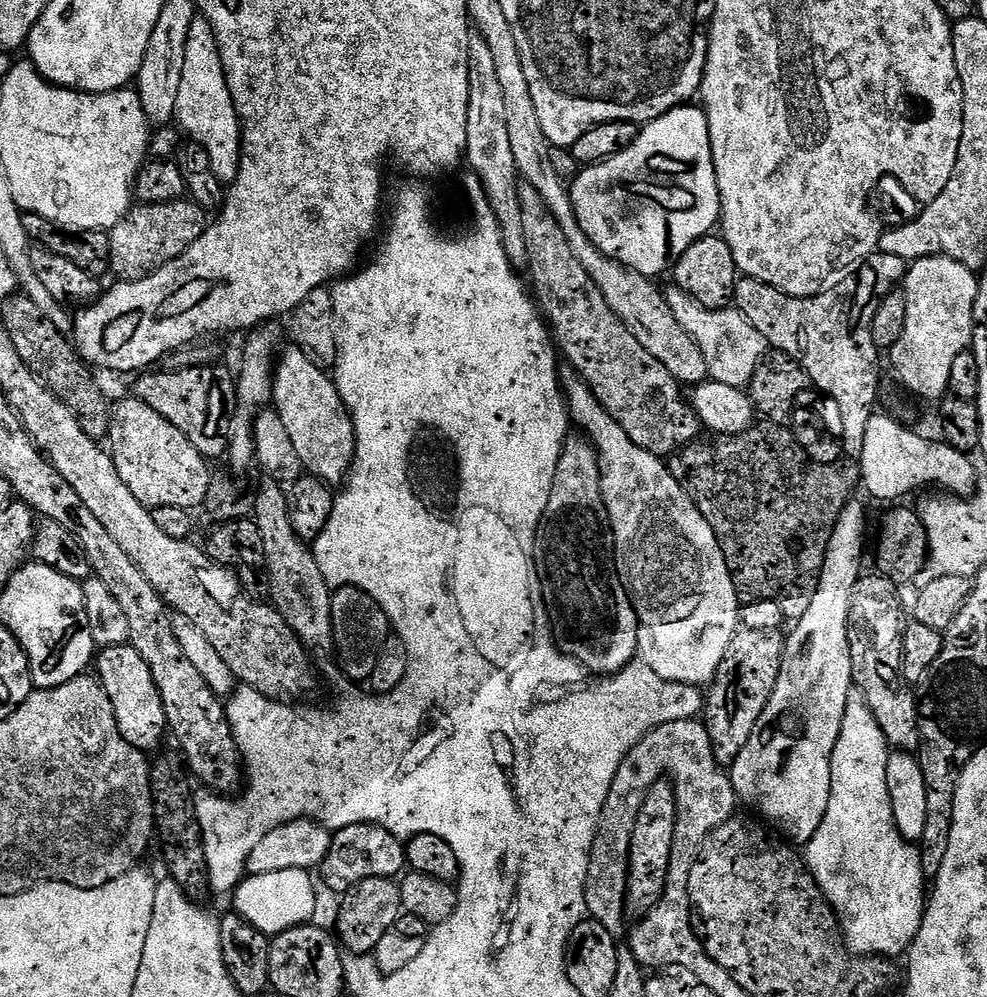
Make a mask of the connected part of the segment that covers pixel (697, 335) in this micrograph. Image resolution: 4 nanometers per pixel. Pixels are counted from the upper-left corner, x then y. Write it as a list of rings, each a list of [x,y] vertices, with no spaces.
[[[687,298],[679,299],[671,301],[672,311],[676,313],[677,322],[688,331],[690,338],[696,343],[698,350],[702,350],[709,377],[722,386],[747,389],[770,352],[762,334],[758,334],[758,330],[754,330],[754,326],[750,326],[747,318],[734,306],[702,310],[700,305],[693,304]]]

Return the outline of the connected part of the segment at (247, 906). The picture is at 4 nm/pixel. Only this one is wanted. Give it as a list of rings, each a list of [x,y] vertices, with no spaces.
[[[302,868],[249,875],[236,886],[234,912],[269,938],[307,925],[311,921],[308,919],[316,912],[316,888],[312,885],[312,875],[311,871]]]

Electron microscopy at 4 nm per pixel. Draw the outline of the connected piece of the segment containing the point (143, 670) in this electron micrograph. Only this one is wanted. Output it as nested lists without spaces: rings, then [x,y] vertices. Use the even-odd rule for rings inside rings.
[[[124,646],[119,650],[108,650],[103,654],[105,656],[100,664],[98,679],[104,687],[108,701],[112,704],[118,730],[122,738],[130,742],[130,746],[134,746],[145,754],[153,754],[152,752],[159,750],[164,734],[166,736],[169,729],[166,710],[163,709],[159,688],[155,685],[150,667],[131,646]]]

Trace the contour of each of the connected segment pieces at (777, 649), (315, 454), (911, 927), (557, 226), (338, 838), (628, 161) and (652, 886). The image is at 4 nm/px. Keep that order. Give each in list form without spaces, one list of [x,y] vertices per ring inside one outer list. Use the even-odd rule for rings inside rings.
[[[740,630],[728,643],[716,678],[707,689],[706,727],[716,764],[731,765],[738,758],[742,746],[746,746],[750,734],[754,734],[754,726],[758,718],[762,718],[762,710],[766,710],[770,694],[778,682],[784,641],[785,637],[779,631],[760,633],[758,630]]]
[[[289,347],[278,360],[272,404],[305,469],[329,486],[343,485],[356,459],[356,427],[336,389],[335,379],[300,348]]]
[[[853,690],[848,695],[842,730],[838,734],[830,762],[830,802],[826,806],[822,826],[818,826],[815,843],[810,847],[808,871],[838,925],[839,935],[844,935],[848,943],[847,951],[857,957],[889,958],[899,952],[900,955],[907,953],[920,929],[920,917],[926,903],[926,877],[922,870],[919,847],[914,849],[914,870],[868,870],[868,826],[896,825],[886,786],[889,753],[890,745],[882,734],[882,726],[878,726],[864,695]],[[832,836],[836,836],[836,860],[832,860]],[[816,844],[820,844],[820,860],[816,860]],[[824,864],[828,864],[828,868],[836,864],[836,868],[844,868],[844,872],[824,872]]]
[[[525,182],[516,184],[518,206],[521,207],[522,234],[525,238],[525,254],[527,256],[528,276],[532,279],[532,288],[536,291],[536,300],[552,327],[552,336],[560,347],[562,355],[568,359],[567,367],[574,371],[586,387],[594,394],[594,398],[605,408],[610,418],[621,426],[630,440],[642,450],[653,452],[661,458],[668,458],[675,448],[684,448],[691,440],[696,440],[702,433],[700,419],[692,409],[687,399],[680,397],[681,385],[654,358],[636,338],[630,334],[630,330],[617,318],[614,310],[604,298],[598,286],[586,274],[586,270],[570,246],[566,246],[566,234],[561,221],[545,203],[542,195],[534,186]]]
[[[355,824],[338,828],[331,833],[331,837],[332,841],[322,871],[324,871],[324,884],[332,892],[347,893],[363,880],[370,878],[391,880],[401,875],[400,867],[402,869],[405,867],[404,844],[376,824]]]
[[[692,107],[675,108],[643,125],[629,148],[599,163],[581,167],[572,184],[570,208],[576,211],[575,223],[588,242],[600,255],[643,276],[660,276],[667,268],[669,271],[691,244],[717,227],[720,219],[720,191],[712,165],[708,117],[703,107]]]
[[[661,780],[647,789],[634,816],[626,879],[622,885],[622,903],[632,916],[642,918],[657,908],[667,880],[676,820],[676,804],[671,783]]]

